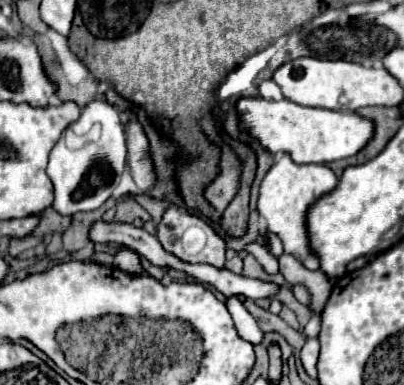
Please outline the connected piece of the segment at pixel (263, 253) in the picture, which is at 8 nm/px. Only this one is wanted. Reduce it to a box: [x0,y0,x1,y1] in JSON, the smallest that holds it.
[244,243,280,275]

